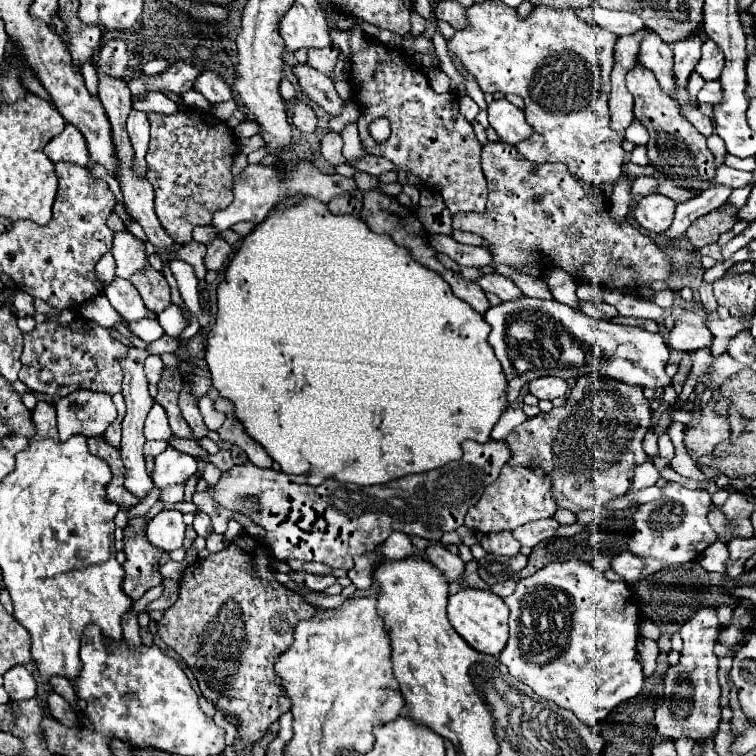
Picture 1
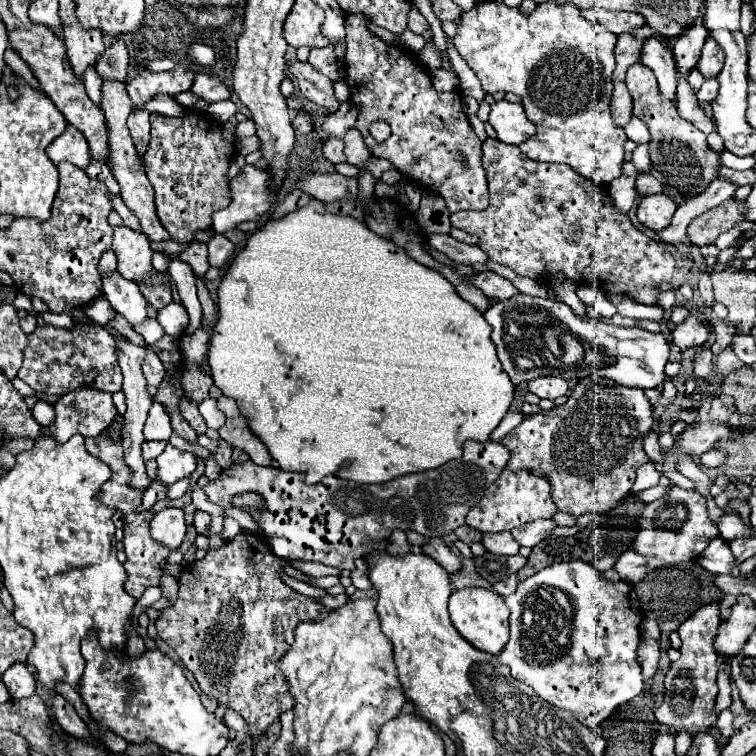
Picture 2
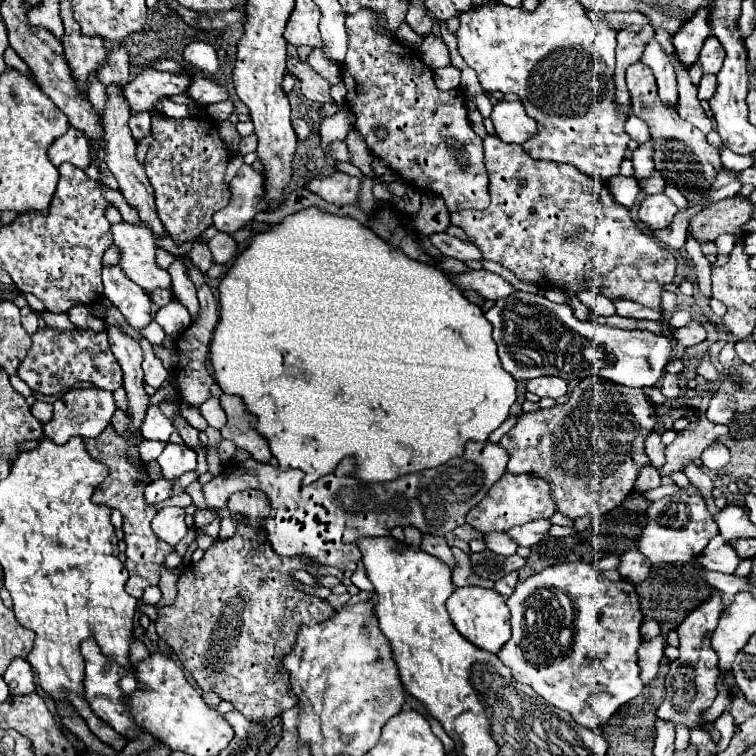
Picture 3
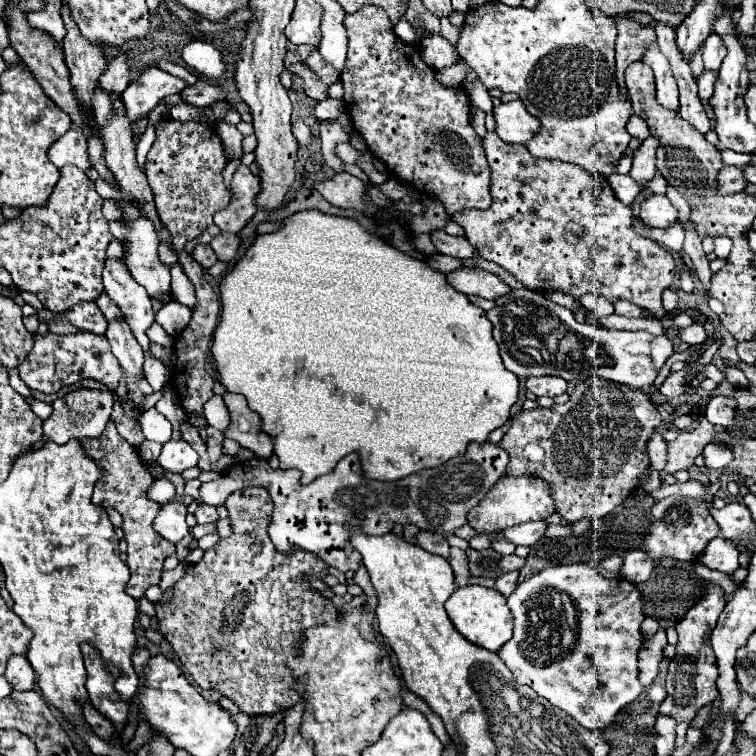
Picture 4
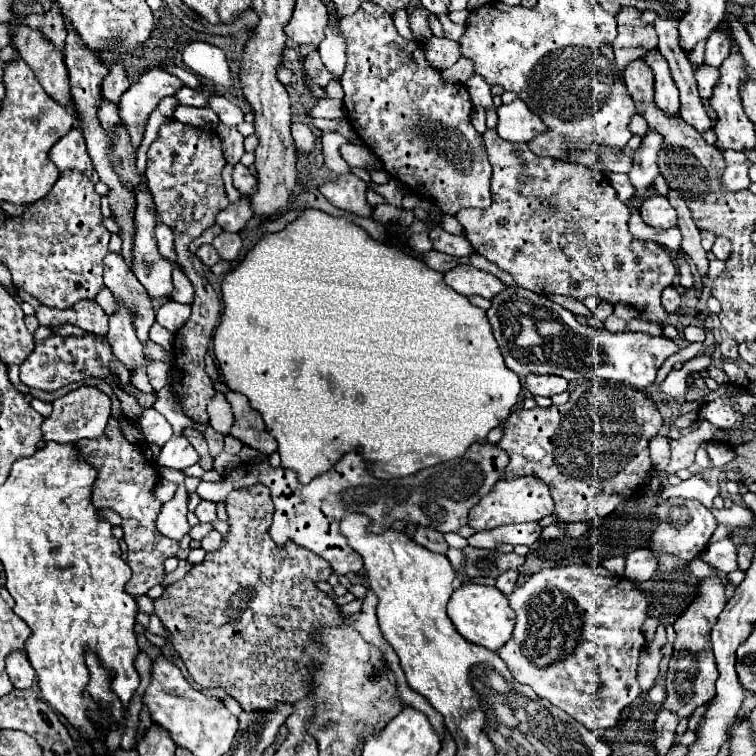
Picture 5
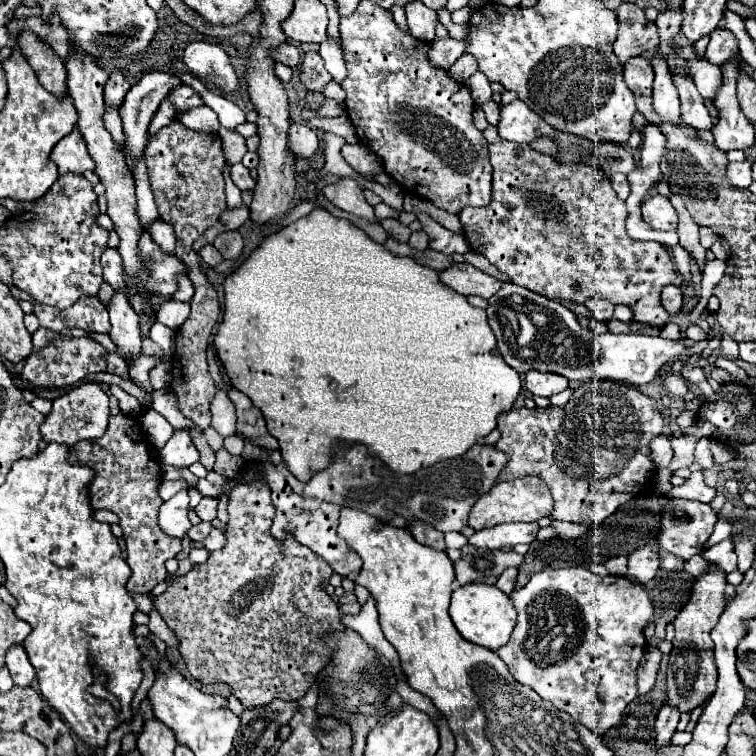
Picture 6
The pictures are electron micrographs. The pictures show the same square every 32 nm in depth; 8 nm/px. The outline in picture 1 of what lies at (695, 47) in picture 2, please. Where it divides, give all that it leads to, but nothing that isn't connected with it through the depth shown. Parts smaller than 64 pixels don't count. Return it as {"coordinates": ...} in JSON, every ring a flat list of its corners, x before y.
{"coordinates":[[700,32,700,36,692,36,692,40,680,40,680,44,672,44,676,86,688,84,688,78,700,60,702,42,704,42,704,32]]}

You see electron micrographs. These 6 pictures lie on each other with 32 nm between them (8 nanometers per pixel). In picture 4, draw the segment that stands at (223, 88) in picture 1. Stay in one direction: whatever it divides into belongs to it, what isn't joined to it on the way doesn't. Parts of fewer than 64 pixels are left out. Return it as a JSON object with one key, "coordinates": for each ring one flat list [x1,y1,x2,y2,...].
{"coordinates":[[198,78,198,82,194,86,188,86,184,92,182,92,182,98,192,104,192,106,210,106,214,102,220,102,220,100,226,100,226,94,222,92,220,86,212,84,210,80,204,80,204,78]]}

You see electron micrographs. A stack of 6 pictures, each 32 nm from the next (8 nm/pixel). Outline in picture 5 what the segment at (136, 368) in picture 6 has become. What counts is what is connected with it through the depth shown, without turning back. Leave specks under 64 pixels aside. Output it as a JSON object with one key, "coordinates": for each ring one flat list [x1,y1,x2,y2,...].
{"coordinates":[[144,362,144,366,142,366,140,372,132,374,132,382,134,382,134,386,136,386,138,390,142,390,142,392,154,392,154,390,150,388,150,382,148,382,148,376,146,376,146,362]]}

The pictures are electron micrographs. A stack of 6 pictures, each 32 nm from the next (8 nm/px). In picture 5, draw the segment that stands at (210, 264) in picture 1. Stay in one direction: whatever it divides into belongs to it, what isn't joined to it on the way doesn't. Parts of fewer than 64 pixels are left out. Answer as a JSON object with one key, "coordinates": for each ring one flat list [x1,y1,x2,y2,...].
{"coordinates":[[222,232,214,238,212,246,216,248,218,256,222,260,236,260,238,258,238,250,242,246,242,238,240,234,230,234,230,232]]}

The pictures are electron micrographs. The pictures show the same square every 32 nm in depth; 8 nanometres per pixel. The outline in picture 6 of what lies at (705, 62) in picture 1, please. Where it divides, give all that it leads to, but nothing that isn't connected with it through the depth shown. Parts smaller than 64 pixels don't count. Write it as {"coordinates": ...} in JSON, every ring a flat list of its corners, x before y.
{"coordinates":[[716,28,716,32,710,34,710,42,706,46,706,60,710,64,722,66,726,60,738,54,738,42,730,30]]}

